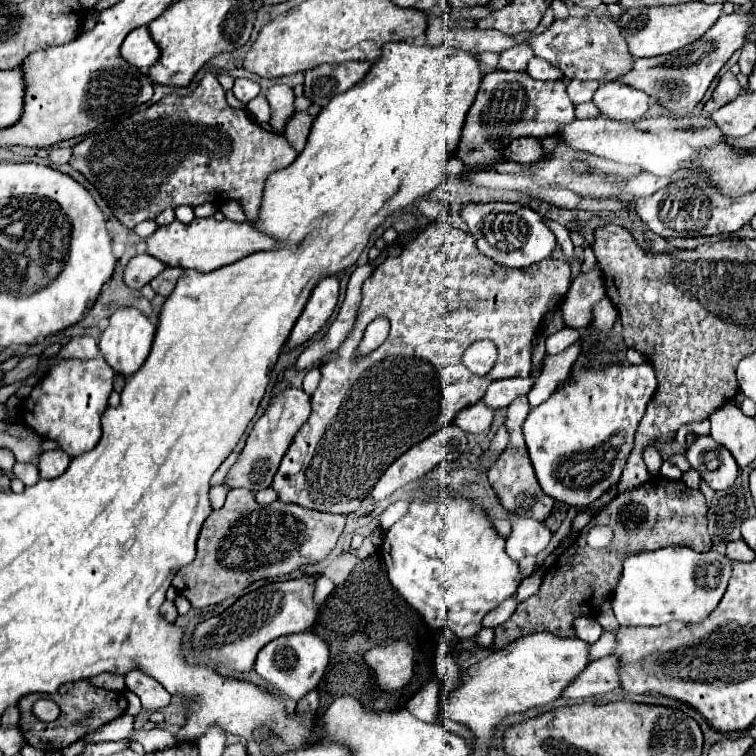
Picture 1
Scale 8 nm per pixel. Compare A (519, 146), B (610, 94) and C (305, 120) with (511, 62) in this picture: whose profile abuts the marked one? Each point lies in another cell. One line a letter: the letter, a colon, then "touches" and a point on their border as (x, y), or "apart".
A: apart
B: apart
C: apart

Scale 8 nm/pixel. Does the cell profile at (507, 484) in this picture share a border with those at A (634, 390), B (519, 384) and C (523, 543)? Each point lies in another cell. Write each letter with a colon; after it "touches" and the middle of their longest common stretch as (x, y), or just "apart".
A: touches (530, 460)
B: touches (515, 399)
C: touches (526, 517)

